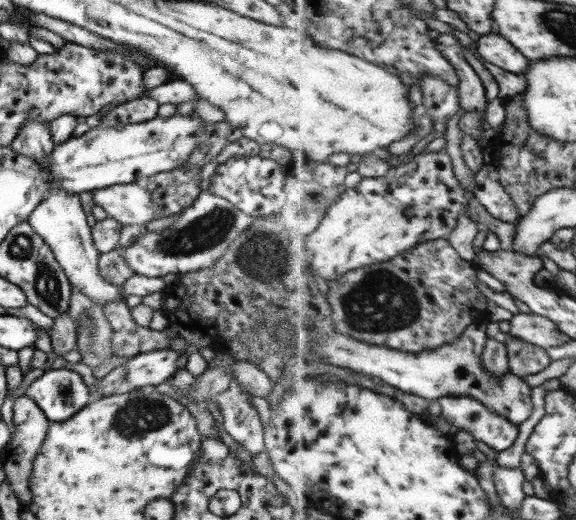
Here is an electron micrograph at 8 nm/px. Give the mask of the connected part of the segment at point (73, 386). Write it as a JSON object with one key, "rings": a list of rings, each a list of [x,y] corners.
{"rings":[[[56,365],[52,368],[47,367],[45,373],[36,378],[26,389],[25,395],[35,400],[48,420],[60,422],[68,420],[68,417],[74,416],[89,403],[89,389],[79,373]]]}

